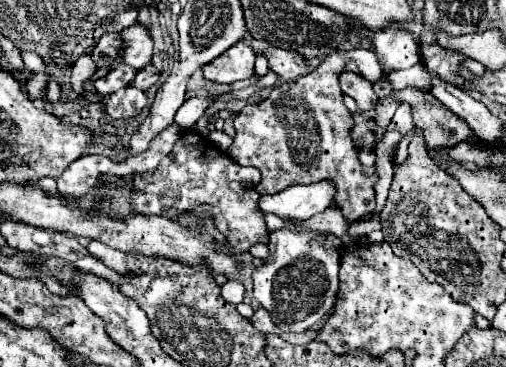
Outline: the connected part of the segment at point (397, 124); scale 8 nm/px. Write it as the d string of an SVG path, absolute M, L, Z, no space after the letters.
M399 104L397 112L395 112L393 120L391 120L391 124L387 126L387 130L397 130L401 136L405 136L405 134L413 134L413 128L415 128L415 126L413 126L413 122L411 122L409 106Z

